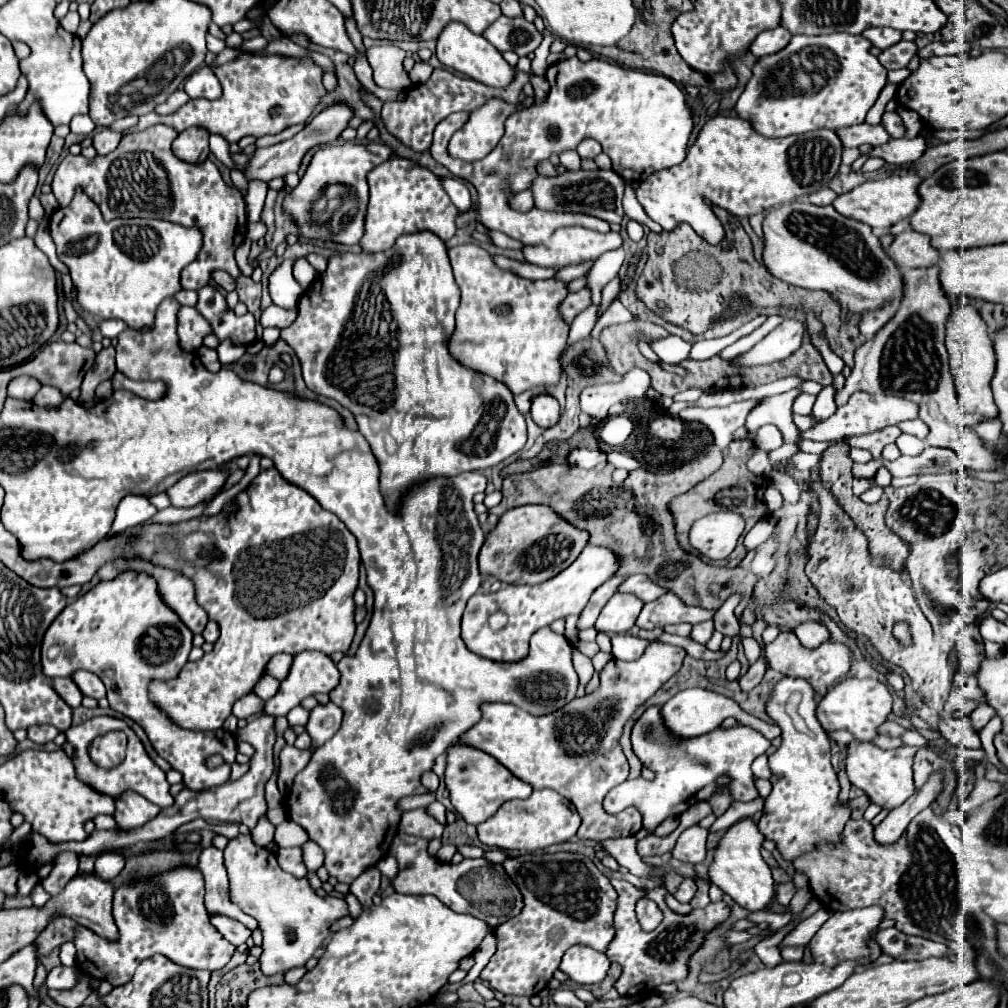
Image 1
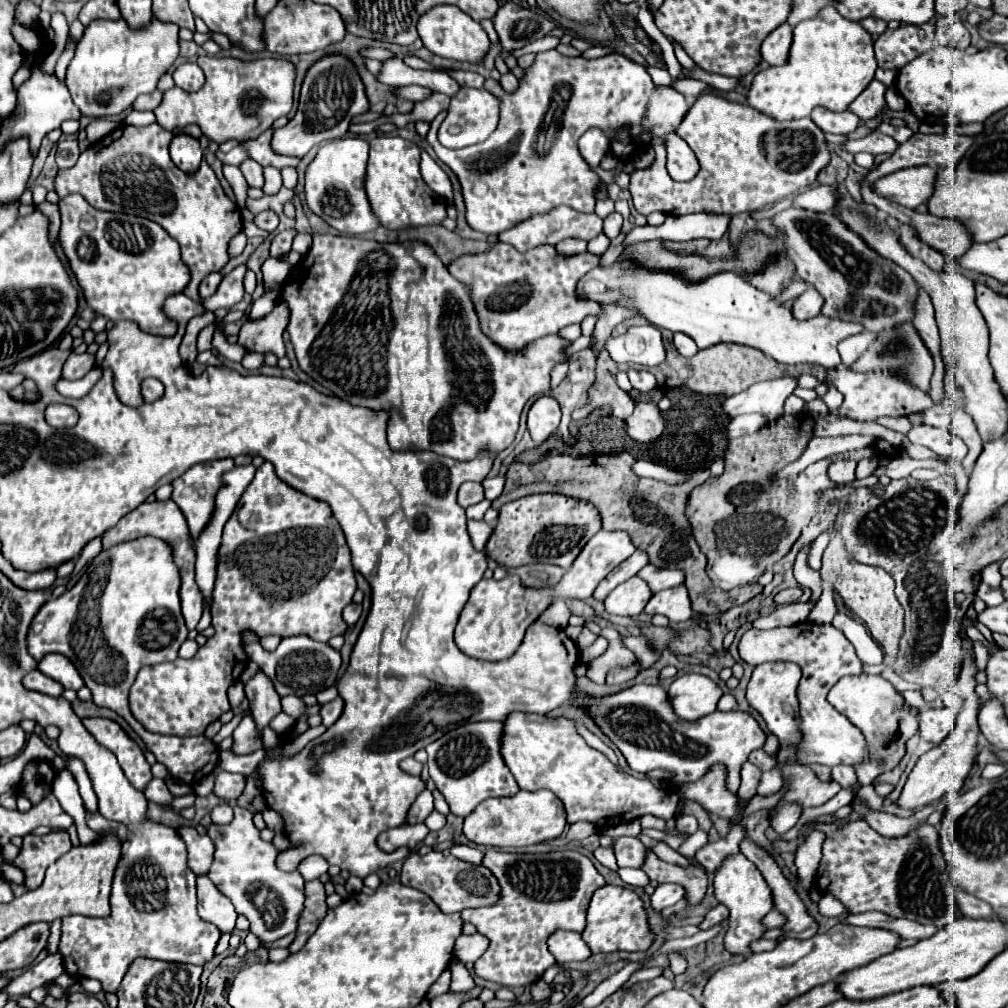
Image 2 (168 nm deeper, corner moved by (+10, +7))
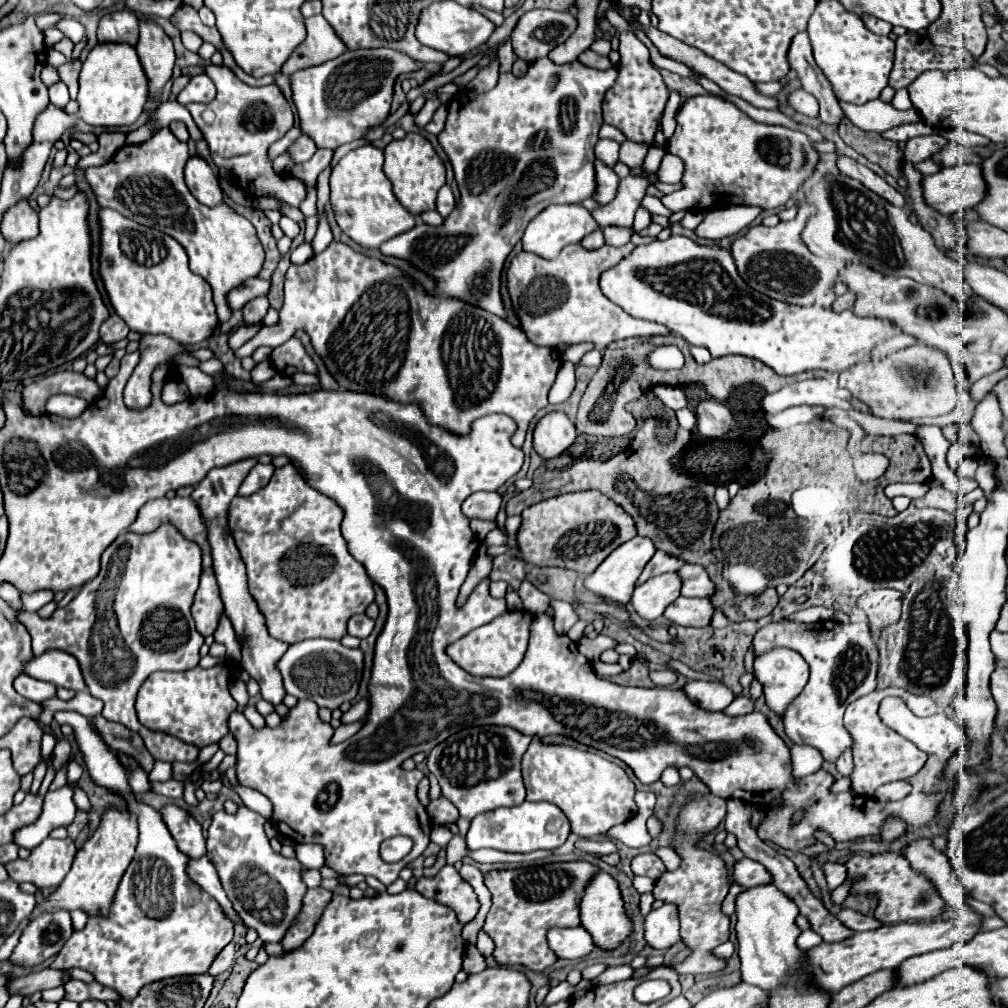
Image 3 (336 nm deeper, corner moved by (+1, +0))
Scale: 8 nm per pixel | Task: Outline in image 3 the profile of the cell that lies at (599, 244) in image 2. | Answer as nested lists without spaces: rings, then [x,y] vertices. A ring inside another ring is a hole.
[[[606,226],[606,228],[602,228],[602,232],[606,238],[606,244],[612,244],[612,246],[628,244],[632,234],[636,234],[634,228],[622,228],[622,226]]]

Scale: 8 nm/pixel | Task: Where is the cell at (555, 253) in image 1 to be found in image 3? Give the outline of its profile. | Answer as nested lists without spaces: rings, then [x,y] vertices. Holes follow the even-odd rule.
[[[550,204],[548,208],[542,210],[542,214],[538,214],[526,228],[526,234],[522,238],[522,246],[526,252],[538,254],[542,258],[554,258],[560,248],[580,242],[586,234],[590,234],[592,230],[596,230],[598,224],[594,224],[594,218],[590,216],[590,212],[582,206],[582,204],[574,204],[574,206],[560,206],[560,204]]]

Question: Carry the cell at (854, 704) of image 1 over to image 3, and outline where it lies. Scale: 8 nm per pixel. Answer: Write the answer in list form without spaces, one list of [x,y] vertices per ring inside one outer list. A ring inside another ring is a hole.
[[[886,688],[886,690],[874,690],[862,698],[858,698],[856,702],[852,702],[846,708],[844,714],[844,726],[850,732],[854,744],[852,744],[852,752],[854,752],[854,770],[850,774],[852,780],[852,788],[856,794],[862,796],[874,796],[876,788],[880,788],[882,784],[894,782],[894,780],[906,780],[910,776],[914,776],[928,760],[928,754],[922,752],[916,744],[912,744],[910,740],[906,740],[904,736],[900,736],[898,732],[890,730],[886,724],[882,724],[880,716],[878,716],[878,706],[882,702],[882,698],[886,696],[898,696],[906,702],[906,706],[916,714],[916,716],[930,716],[934,714],[938,708],[928,696],[914,696],[902,688]]]

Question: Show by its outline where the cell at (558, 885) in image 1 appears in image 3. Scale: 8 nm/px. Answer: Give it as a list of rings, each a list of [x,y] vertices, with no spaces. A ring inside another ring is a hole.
[[[578,860],[488,872],[484,876],[484,884],[492,892],[492,908],[486,916],[484,932],[494,940],[492,956],[496,962],[500,966],[520,964],[536,972],[550,968],[556,956],[548,948],[546,932],[550,926],[580,926],[578,900],[596,870],[598,866]]]

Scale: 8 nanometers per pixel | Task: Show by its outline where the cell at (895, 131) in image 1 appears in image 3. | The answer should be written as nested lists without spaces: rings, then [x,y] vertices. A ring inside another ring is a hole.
[[[938,134],[918,136],[918,138],[908,140],[908,144],[904,148],[904,158],[914,160],[914,162],[924,162],[924,160],[932,158],[934,154],[938,154],[946,144],[948,144],[948,140]]]

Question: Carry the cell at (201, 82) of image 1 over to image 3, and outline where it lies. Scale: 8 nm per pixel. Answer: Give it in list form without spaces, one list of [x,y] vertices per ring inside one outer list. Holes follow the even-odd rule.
[[[196,74],[190,84],[178,94],[180,104],[190,104],[190,102],[212,102],[216,98],[216,86],[206,74]]]

